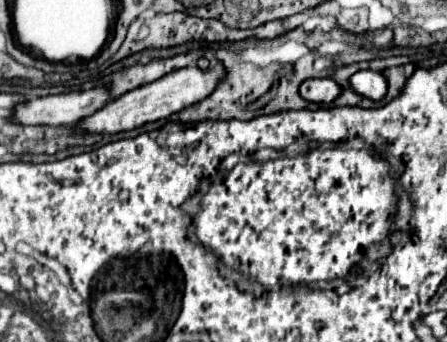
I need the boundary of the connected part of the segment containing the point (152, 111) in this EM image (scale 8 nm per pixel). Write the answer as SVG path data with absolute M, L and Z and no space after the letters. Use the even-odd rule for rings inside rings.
M195 64L187 66L187 68L181 68L181 70L175 70L151 84L145 84L137 90L131 90L127 94L123 94L121 98L117 100L111 100L107 102L103 108L99 108L95 114L79 120L73 130L79 132L79 134L117 134L117 132L125 132L125 130L135 130L147 122L155 122L155 120L161 120L161 118L167 118L187 106L193 106L195 102L207 98L217 82L225 76L221 64L217 64L215 68L209 68L207 72L199 70Z

